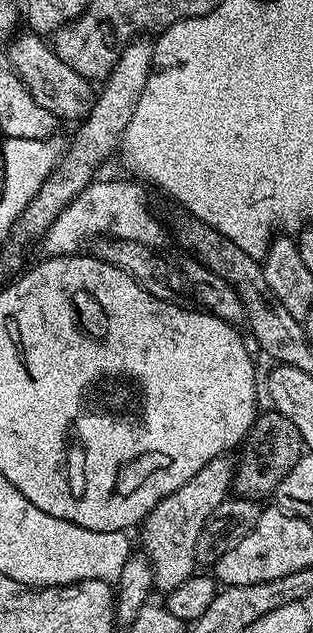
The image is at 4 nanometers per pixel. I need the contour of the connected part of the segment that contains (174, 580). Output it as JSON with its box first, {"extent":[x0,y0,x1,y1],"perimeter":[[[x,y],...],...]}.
{"extent":[141,455,235,593],"perimeter":[[[218,455],[213,461],[209,461],[181,489],[173,489],[161,501],[157,501],[155,508],[150,511],[141,524],[143,531],[143,547],[145,558],[151,564],[154,586],[163,593],[175,589],[187,578],[196,574],[195,546],[197,537],[204,527],[205,521],[209,521],[209,513],[217,509],[228,499],[235,481],[235,463],[227,455]]]}

